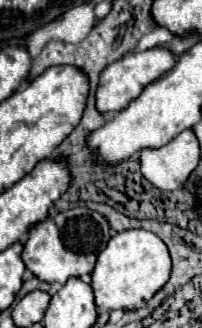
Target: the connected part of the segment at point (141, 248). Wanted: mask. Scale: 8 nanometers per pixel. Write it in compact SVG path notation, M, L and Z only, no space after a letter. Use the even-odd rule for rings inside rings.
M127 229L115 233L107 247L99 253L97 265L91 273L91 287L95 291L97 307L105 311L113 309L139 309L145 305L169 279L171 257L165 243L151 231Z

